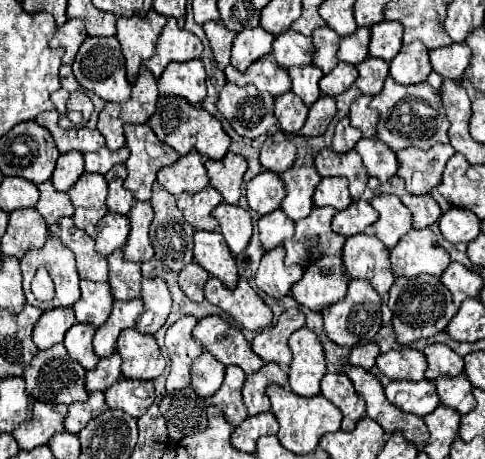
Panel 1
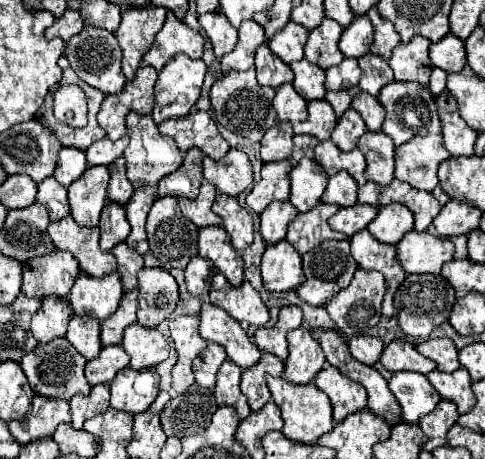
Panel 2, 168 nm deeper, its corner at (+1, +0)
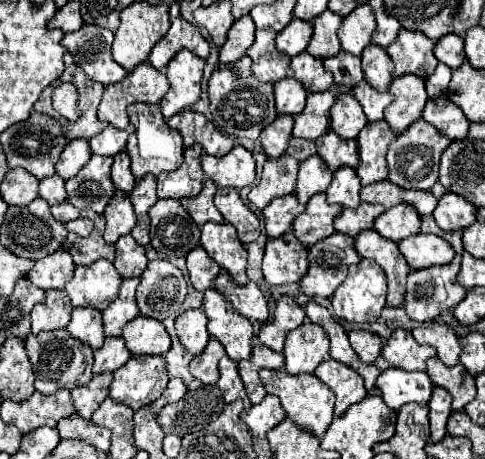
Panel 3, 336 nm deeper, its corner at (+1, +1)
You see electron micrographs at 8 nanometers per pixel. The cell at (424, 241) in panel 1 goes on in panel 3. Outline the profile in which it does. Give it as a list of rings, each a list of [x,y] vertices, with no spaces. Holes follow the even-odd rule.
[[[415,233],[399,243],[403,257],[407,259],[411,269],[425,269],[433,265],[447,265],[453,261],[455,251],[453,247],[437,237],[437,235],[423,235]]]

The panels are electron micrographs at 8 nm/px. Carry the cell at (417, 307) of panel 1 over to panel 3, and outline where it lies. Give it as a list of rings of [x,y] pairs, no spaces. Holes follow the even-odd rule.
[[[455,255],[455,259],[453,259],[449,265],[427,267],[427,269],[419,269],[419,271],[409,273],[403,309],[407,311],[407,315],[409,315],[413,321],[417,321],[417,323],[429,323],[429,321],[433,321],[441,311],[453,309],[453,307],[465,297],[467,291],[465,291],[461,285],[457,285],[457,283],[451,281],[451,279],[457,277],[459,265],[461,265],[461,255]]]

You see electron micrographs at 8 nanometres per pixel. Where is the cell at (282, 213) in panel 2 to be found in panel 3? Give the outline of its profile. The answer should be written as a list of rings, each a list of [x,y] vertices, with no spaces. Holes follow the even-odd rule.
[[[285,195],[279,199],[273,199],[265,209],[263,209],[263,221],[265,221],[265,231],[269,239],[277,239],[283,233],[291,229],[293,219],[305,209],[305,205],[299,205],[299,201],[293,195]]]

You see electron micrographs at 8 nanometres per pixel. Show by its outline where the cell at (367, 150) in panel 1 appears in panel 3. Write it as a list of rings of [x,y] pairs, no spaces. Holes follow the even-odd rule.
[[[375,121],[367,123],[365,129],[357,137],[359,145],[359,169],[357,175],[361,179],[361,185],[371,185],[377,181],[385,181],[389,175],[385,153],[389,149],[389,143],[395,139],[391,133],[387,121]]]

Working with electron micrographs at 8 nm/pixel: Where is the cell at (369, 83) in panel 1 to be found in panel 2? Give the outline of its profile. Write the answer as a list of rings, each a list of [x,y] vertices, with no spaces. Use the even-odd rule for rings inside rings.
[[[365,54],[359,58],[359,66],[363,70],[363,78],[359,88],[371,96],[379,96],[381,88],[393,80],[393,70],[389,68],[387,60],[377,54]]]

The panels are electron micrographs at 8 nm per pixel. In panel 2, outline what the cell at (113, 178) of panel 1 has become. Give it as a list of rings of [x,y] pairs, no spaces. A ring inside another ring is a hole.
[[[117,158],[109,166],[109,172],[111,172],[111,180],[109,180],[109,186],[107,186],[109,200],[117,202],[117,204],[127,204],[127,200],[133,194],[133,186],[125,176],[125,158]]]

